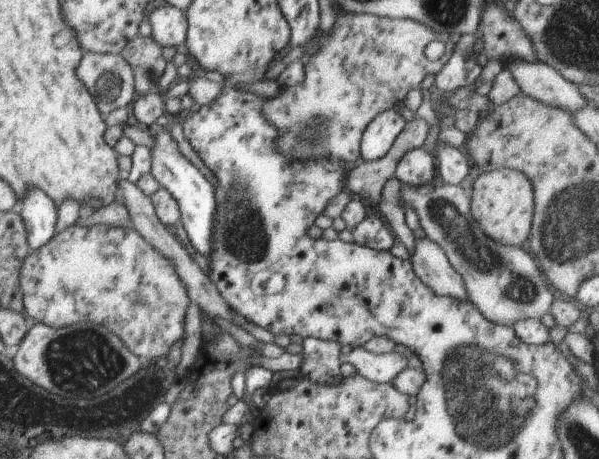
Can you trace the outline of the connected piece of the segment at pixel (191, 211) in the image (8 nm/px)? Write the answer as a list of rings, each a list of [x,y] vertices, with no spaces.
[[[154,128],[154,144],[151,150],[151,175],[157,180],[161,188],[165,188],[180,209],[180,221],[187,232],[191,245],[210,258],[212,252],[212,227],[216,212],[214,188],[209,179],[187,160],[177,147],[177,142],[171,136],[168,128]]]

